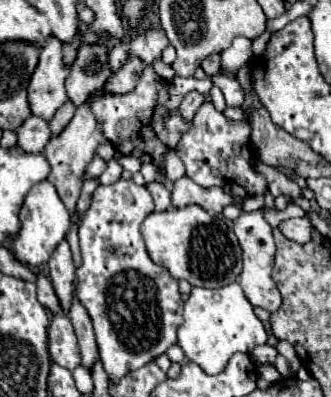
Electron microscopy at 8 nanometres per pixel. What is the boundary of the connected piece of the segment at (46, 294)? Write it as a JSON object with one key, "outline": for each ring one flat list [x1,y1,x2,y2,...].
{"outline":[[37,275,37,299,43,307,47,307,51,313,63,313,61,305,59,305,59,299,51,287,51,281,45,277,45,275]]}

